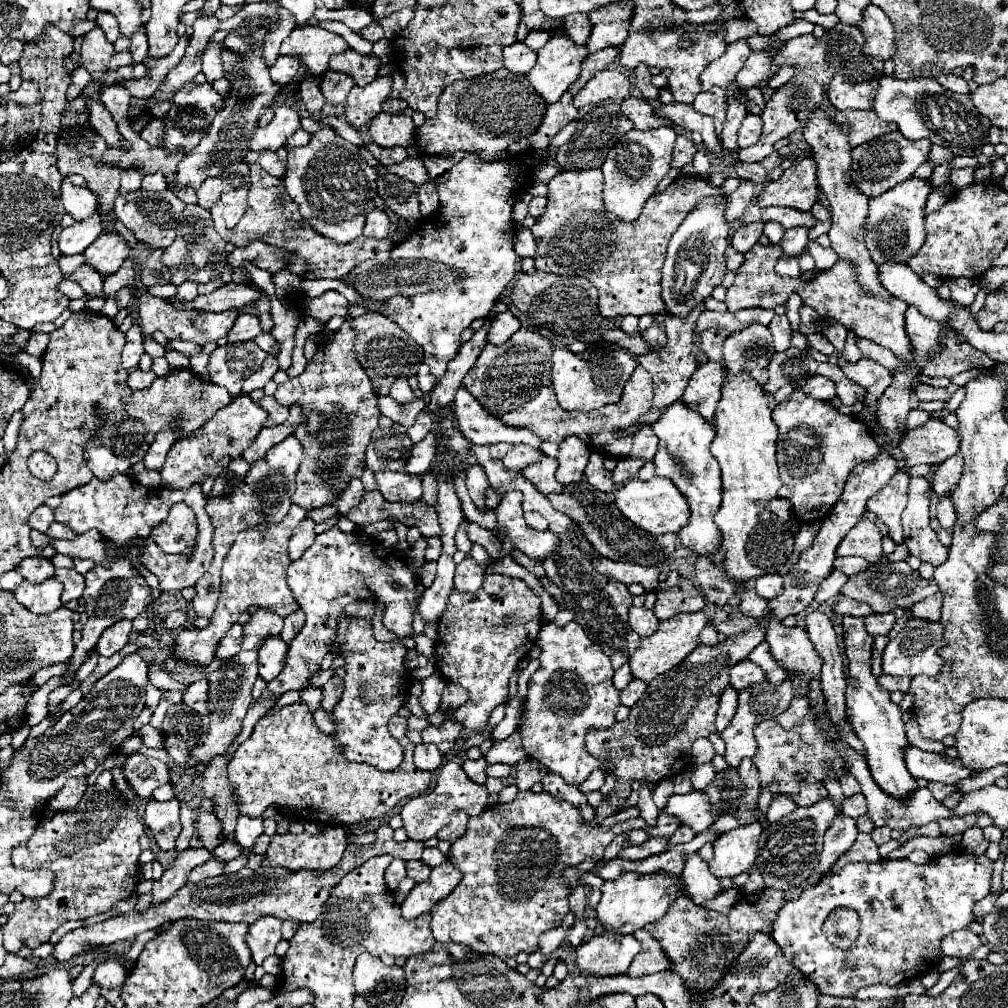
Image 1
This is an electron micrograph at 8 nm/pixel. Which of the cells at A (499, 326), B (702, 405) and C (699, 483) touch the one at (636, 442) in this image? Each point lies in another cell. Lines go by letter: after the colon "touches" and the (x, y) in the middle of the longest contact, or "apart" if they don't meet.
A: touches (506, 340)
B: apart
C: touches (657, 443)

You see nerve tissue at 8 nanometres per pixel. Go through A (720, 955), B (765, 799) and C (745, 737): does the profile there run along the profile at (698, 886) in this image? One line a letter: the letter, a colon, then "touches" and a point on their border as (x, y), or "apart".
A: touches (692, 900)
B: apart
C: apart

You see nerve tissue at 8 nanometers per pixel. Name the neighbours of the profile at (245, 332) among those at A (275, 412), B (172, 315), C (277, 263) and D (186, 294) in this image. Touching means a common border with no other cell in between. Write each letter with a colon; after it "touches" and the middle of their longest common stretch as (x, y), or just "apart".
A: apart
B: touches (231, 327)
C: apart
D: apart

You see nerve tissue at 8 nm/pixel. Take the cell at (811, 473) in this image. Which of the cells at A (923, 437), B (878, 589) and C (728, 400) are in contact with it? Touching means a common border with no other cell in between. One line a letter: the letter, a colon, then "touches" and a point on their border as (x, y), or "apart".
A: apart
B: apart
C: touches (776, 452)

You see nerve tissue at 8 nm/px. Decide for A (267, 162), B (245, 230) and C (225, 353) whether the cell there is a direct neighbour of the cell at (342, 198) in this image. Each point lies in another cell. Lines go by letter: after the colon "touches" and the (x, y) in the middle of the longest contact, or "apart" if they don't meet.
A: touches (286, 170)
B: touches (309, 221)
C: apart

